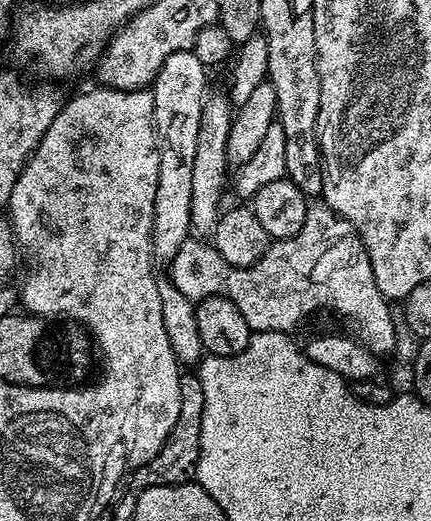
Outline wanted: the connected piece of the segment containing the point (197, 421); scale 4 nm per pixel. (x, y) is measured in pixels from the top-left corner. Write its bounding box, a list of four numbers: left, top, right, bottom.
[131,374,205,492]

